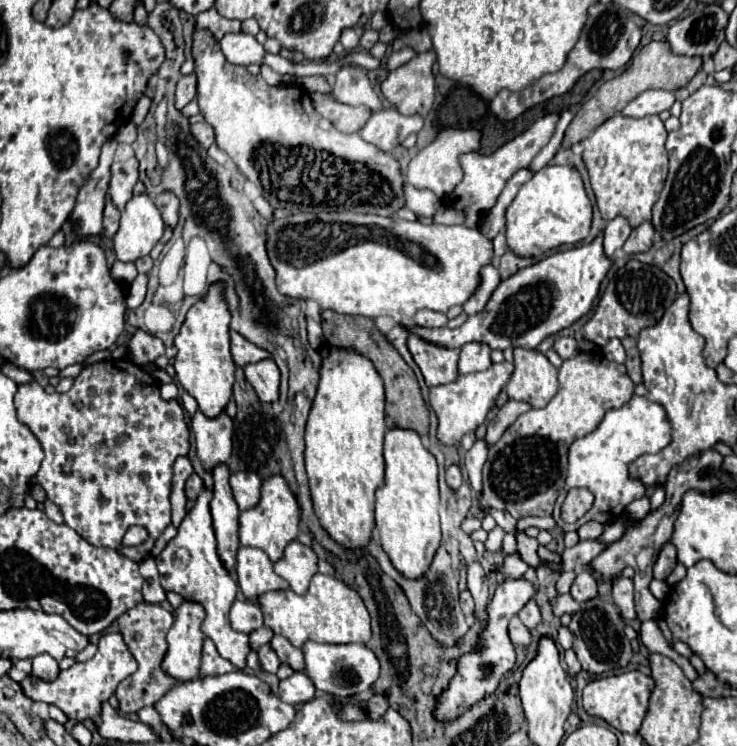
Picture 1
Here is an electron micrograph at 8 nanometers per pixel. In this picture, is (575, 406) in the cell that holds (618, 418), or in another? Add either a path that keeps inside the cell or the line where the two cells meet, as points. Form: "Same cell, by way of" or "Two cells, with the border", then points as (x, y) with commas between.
Two cells, with the border (564, 486), (568, 469), (567, 455), (572, 442), (593, 432), (608, 410), (620, 408), (635, 394)

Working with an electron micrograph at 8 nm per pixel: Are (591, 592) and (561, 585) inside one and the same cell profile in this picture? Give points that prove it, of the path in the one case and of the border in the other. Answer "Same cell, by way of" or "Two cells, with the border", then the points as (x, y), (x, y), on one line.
Two cells, with the border (570, 593), (573, 581), (576, 579), (577, 573)

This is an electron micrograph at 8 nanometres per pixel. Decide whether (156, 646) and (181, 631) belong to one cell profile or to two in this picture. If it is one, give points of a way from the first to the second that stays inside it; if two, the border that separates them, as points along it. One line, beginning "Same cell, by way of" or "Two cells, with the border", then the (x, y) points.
Two cells, with the border (174, 614), (174, 623), (167, 635), (168, 651), (162, 662), (162, 668), (164, 672), (168, 673), (168, 676), (172, 676), (172, 678), (179, 682)

